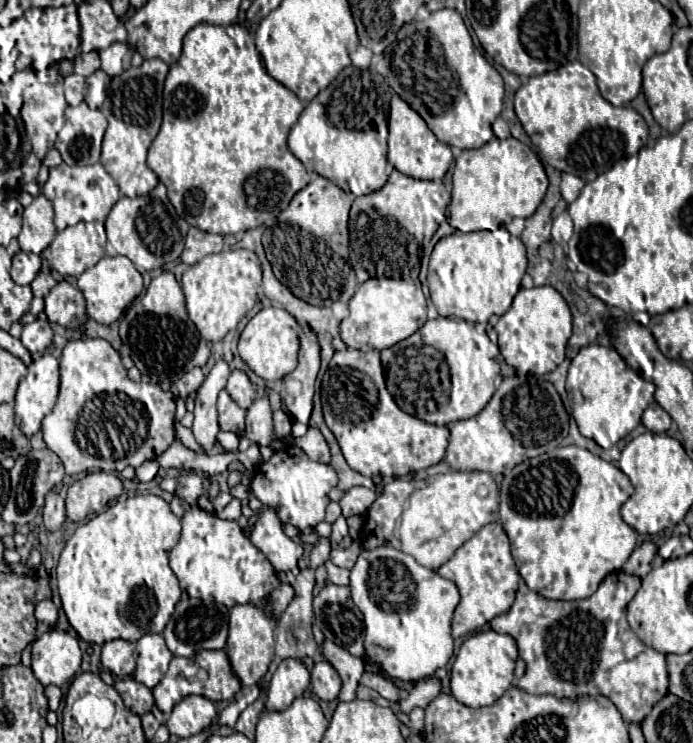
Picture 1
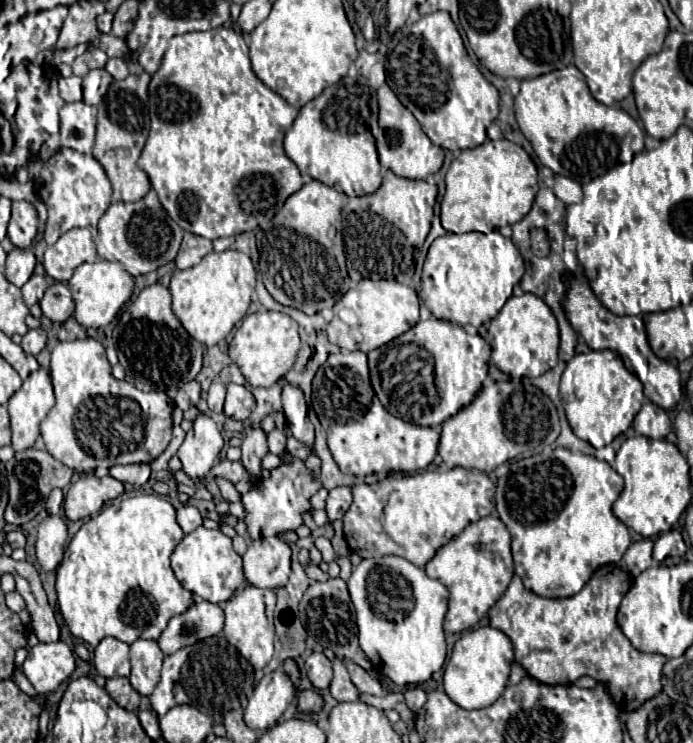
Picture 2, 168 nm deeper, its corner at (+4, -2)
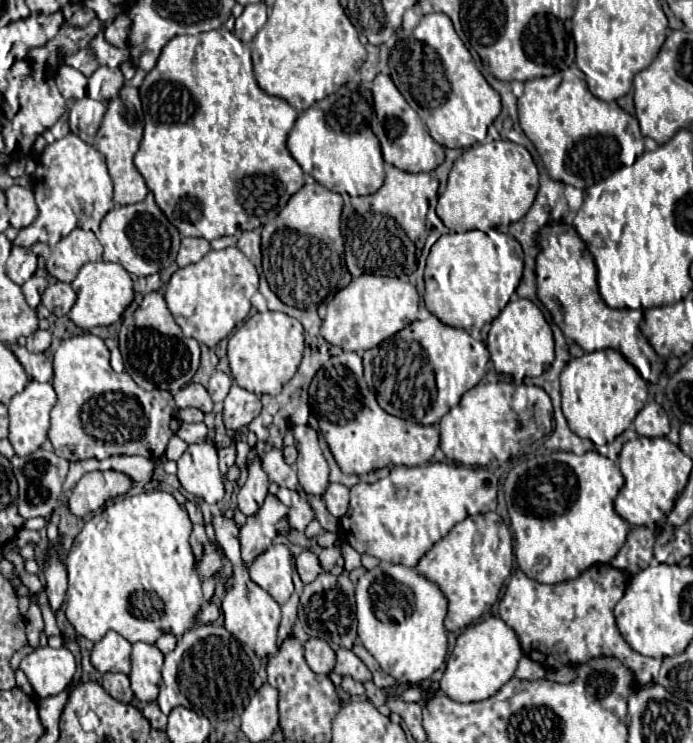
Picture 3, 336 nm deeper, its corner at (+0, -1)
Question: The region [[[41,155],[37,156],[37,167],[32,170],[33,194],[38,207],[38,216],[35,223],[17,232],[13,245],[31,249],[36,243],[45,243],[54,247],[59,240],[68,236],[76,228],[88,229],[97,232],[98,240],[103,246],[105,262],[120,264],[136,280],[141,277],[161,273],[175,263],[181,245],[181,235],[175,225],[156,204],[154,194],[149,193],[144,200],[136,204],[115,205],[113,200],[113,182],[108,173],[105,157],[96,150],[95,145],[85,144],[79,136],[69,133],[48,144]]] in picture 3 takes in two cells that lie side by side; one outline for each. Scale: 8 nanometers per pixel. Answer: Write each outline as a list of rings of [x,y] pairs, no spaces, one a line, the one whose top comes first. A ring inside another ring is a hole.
[[[69,133],[43,150],[37,156],[36,169],[31,172],[38,216],[35,223],[19,230],[13,240],[13,245],[28,249],[40,242],[54,247],[76,228],[98,232],[104,216],[115,208],[112,177],[105,157],[95,145],[85,144],[79,136]]]
[[[151,193],[136,204],[115,205],[102,219],[97,237],[103,246],[105,262],[120,264],[136,280],[161,273],[173,265],[181,245],[180,232],[160,210]]]

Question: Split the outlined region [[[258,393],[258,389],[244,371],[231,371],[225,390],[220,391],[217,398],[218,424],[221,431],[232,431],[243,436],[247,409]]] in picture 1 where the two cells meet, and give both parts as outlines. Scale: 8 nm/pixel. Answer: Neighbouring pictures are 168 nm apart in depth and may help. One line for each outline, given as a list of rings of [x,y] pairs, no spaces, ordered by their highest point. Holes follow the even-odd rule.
[[[234,369],[229,375],[228,382],[225,388],[233,401],[241,409],[247,410],[252,403],[254,398],[258,396],[258,389],[250,381],[250,377],[240,369]]]
[[[220,391],[217,398],[218,424],[221,431],[237,433],[243,436],[247,410],[241,409],[227,391]]]

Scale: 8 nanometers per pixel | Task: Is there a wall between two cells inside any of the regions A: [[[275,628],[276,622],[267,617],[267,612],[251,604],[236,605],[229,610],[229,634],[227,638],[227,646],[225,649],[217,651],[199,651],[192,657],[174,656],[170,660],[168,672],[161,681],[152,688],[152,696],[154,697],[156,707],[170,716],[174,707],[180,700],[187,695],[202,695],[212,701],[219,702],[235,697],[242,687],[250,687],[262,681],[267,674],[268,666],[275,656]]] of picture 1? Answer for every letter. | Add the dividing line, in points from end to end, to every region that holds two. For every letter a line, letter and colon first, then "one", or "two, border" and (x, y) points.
A: two, border (226, 647), (231, 670), (239, 680), (241, 687)

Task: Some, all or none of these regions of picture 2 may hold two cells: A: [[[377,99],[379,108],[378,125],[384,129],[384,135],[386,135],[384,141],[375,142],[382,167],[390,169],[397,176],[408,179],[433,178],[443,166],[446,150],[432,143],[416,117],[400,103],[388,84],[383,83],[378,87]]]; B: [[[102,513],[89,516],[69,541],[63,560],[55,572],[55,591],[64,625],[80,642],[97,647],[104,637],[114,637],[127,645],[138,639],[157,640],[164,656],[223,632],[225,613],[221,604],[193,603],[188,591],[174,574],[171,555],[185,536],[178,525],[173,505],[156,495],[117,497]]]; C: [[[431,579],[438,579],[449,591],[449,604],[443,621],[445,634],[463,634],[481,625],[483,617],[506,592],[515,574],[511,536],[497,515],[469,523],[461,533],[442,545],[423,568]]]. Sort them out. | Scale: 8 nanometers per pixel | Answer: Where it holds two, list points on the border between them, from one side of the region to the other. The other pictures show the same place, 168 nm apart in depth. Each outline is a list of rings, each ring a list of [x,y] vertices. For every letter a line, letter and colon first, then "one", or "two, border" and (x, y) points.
A: one
B: two, border (193, 604), (180, 614), (174, 615), (156, 639)
C: one

